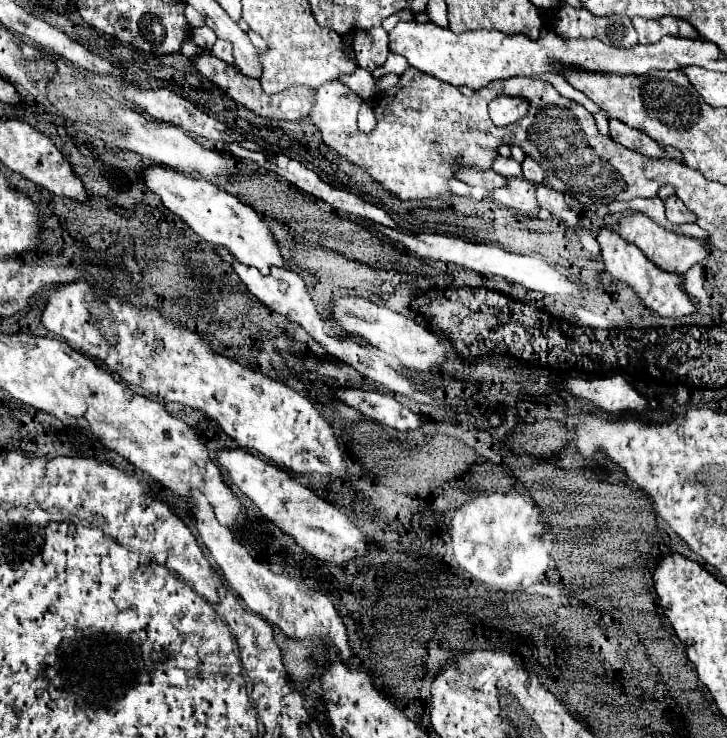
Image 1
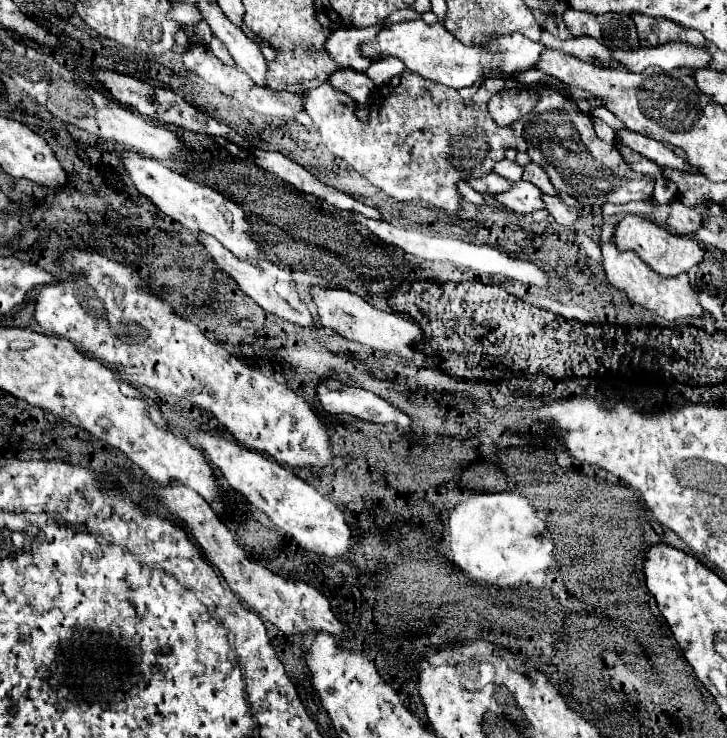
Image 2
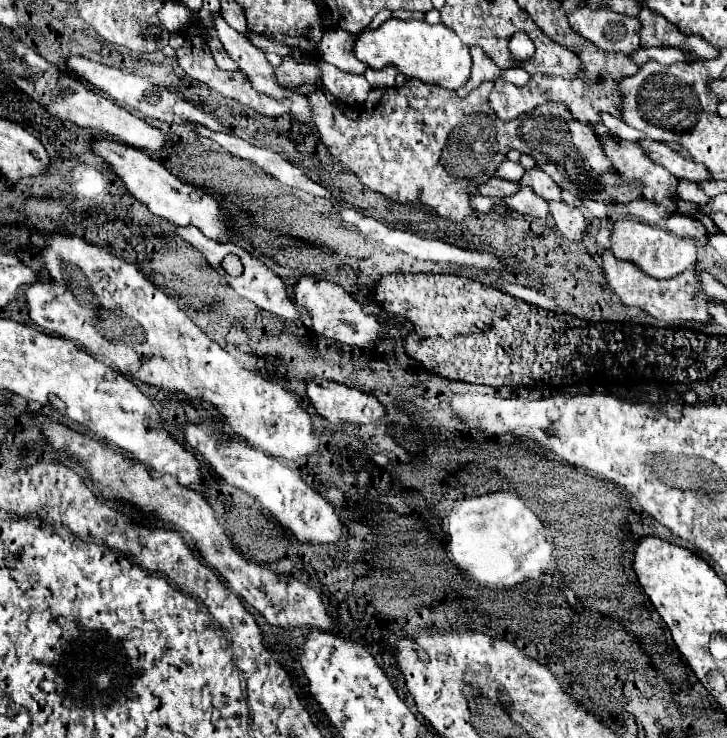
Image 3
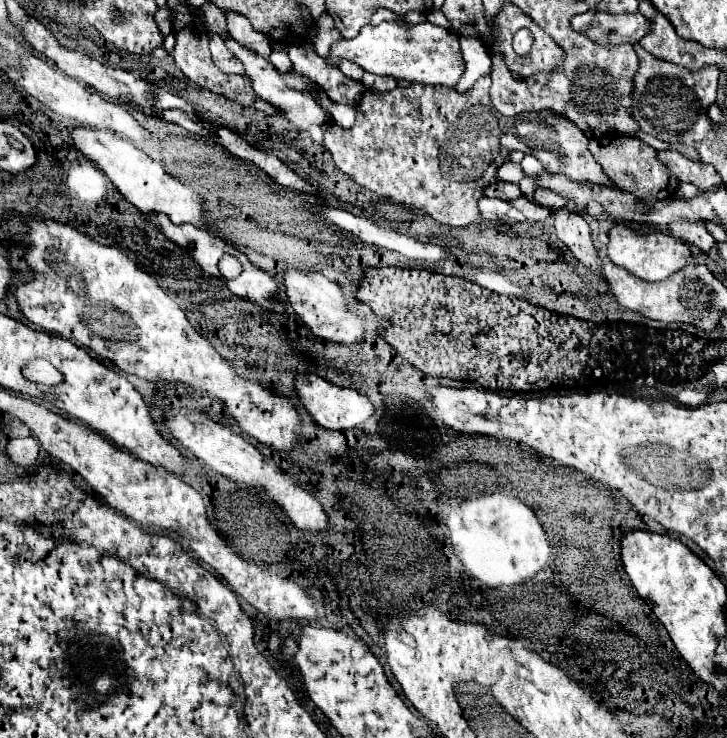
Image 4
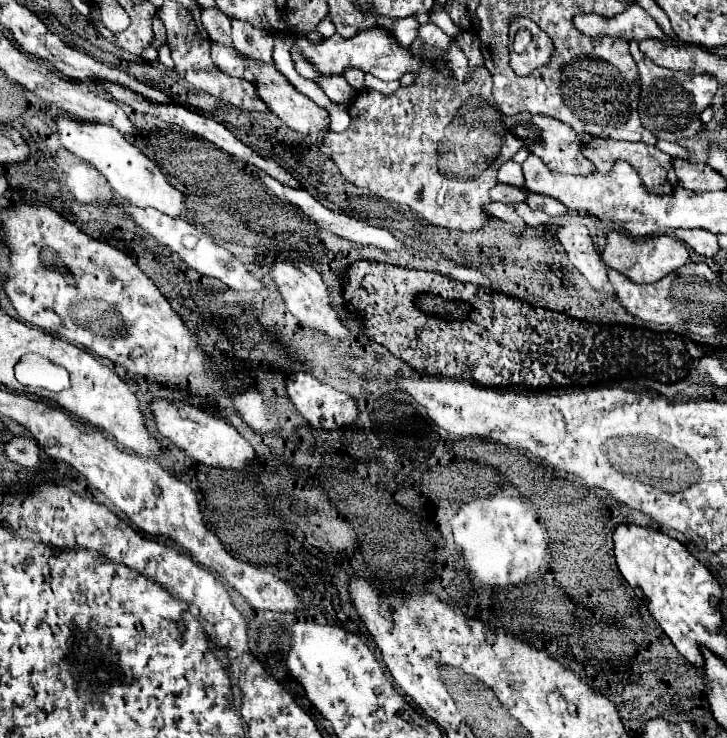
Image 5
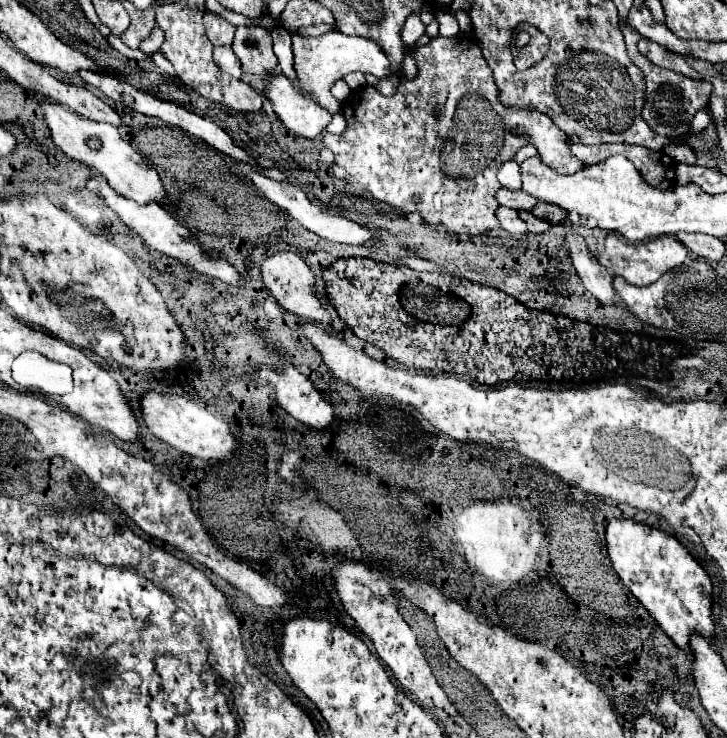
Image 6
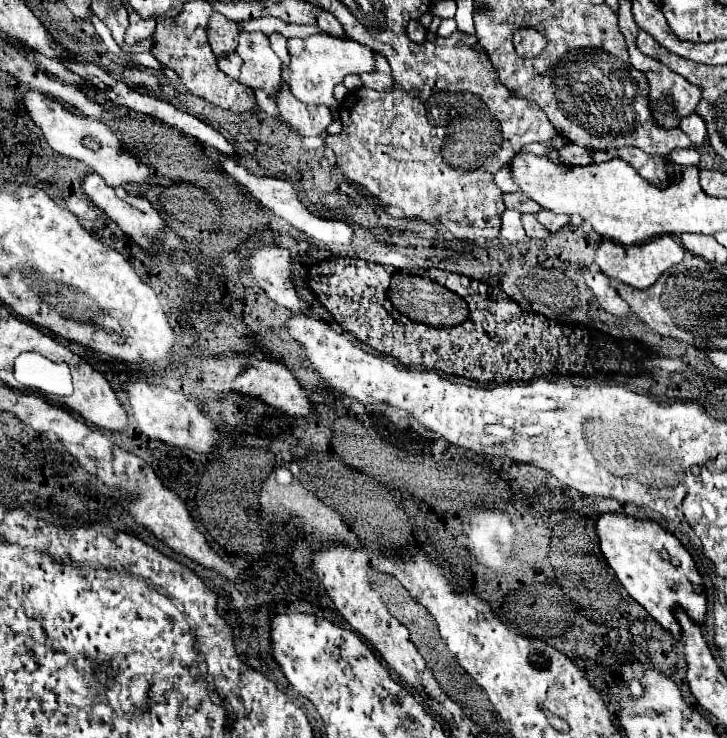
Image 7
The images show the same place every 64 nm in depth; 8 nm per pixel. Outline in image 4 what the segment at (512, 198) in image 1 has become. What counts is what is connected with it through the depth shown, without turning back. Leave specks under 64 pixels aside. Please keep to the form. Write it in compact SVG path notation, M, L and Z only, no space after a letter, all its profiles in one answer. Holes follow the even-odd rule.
M524 196L518 198L518 200L514 200L514 202L510 202L510 204L512 204L514 208L518 208L518 210L526 216L528 222L540 222L540 220L546 220L546 218L550 216L548 208L542 208L542 206L538 206L538 204L532 204L532 202L528 202Z

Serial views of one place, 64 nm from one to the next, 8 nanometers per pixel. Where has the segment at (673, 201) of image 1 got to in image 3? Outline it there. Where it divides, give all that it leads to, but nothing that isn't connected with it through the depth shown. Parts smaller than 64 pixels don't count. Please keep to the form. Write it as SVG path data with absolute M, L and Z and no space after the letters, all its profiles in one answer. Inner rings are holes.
M680 214L670 216L666 222L666 230L670 230L672 234L676 234L680 238L692 238L692 240L698 240L702 244L708 242L704 224L692 216L680 216Z

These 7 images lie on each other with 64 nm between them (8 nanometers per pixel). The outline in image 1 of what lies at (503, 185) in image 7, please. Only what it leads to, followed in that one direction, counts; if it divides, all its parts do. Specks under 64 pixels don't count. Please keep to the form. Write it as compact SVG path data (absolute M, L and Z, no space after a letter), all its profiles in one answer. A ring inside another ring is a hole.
M498 156L498 158L494 160L494 164L492 164L492 170L498 172L498 174L502 174L504 178L508 178L508 176L516 176L516 178L520 178L520 176L522 176L522 166L520 166L514 158Z

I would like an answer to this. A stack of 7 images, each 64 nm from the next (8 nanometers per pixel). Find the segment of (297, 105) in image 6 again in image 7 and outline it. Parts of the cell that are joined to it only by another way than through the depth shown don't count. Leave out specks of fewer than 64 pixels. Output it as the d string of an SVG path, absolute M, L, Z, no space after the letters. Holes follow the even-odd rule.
M282 82L280 94L276 98L280 116L300 134L300 136L320 136L332 124L332 112L324 106L312 106L296 100L292 92Z

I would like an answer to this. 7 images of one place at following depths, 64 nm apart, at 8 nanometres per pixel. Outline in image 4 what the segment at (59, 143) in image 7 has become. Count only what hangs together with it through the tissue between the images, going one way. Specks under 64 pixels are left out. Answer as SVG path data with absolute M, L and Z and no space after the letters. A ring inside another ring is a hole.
M72 126L70 128L70 142L72 148L86 158L90 158L118 188L118 192L134 204L140 212L162 212L166 214L174 224L190 222L198 228L202 228L202 202L188 186L184 186L180 180L168 176L164 168L154 162L148 154L144 154L140 148L136 148L130 140L118 136L112 130L94 130L94 128L82 128Z

